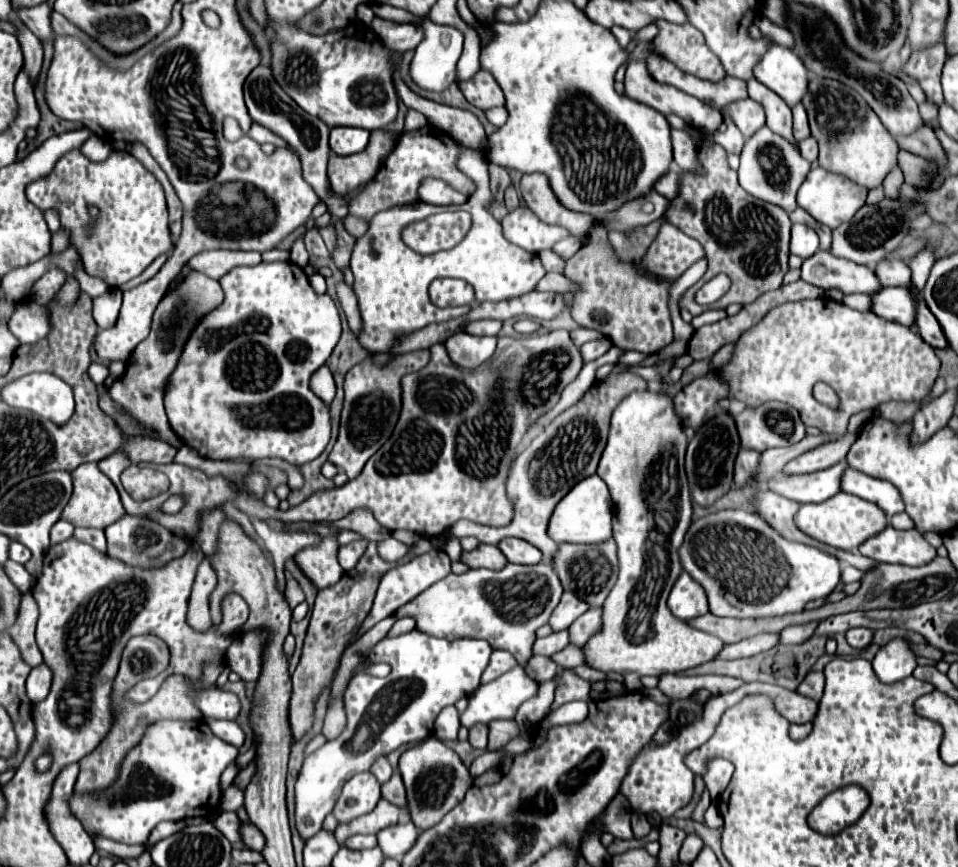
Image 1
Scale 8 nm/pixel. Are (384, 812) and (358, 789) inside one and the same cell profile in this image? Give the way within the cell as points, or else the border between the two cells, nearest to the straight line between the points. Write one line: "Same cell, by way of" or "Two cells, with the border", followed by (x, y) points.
Two cells, with the border (339, 824), (349, 823), (352, 819), (360, 817), (360, 815), (370, 813), (381, 798)

